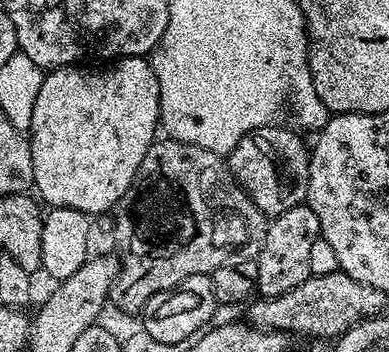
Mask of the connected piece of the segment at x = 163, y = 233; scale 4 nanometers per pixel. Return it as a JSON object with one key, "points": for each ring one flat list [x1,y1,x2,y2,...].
{"points":[[169,137,159,138,144,153,144,161,140,161,140,169,136,173,136,185,131,185,134,193,140,195,138,201,138,221,142,223,142,233,134,235,136,243,144,247,142,257,144,261,150,259,150,255,166,255,176,253,170,259,170,281,168,283,122,283,114,280,112,293,113,302,128,314,137,316,148,300,156,297,156,293,170,291,176,285,180,285,182,279,196,277,197,275,214,274,224,261,233,257,244,257,252,259,257,256,258,250,262,248,262,238,266,235,268,226,267,216,248,197,248,193,230,172,229,162,223,156,212,153,200,145,181,143,179,139]]}

